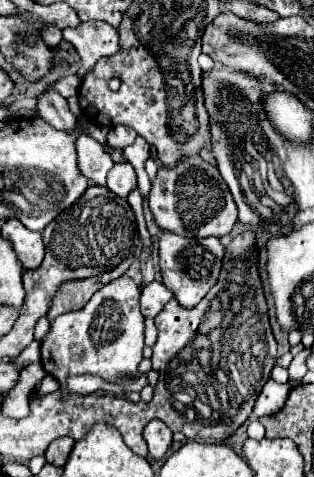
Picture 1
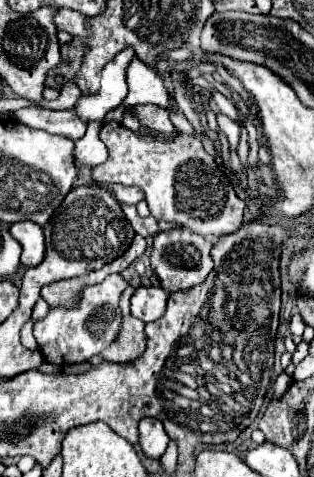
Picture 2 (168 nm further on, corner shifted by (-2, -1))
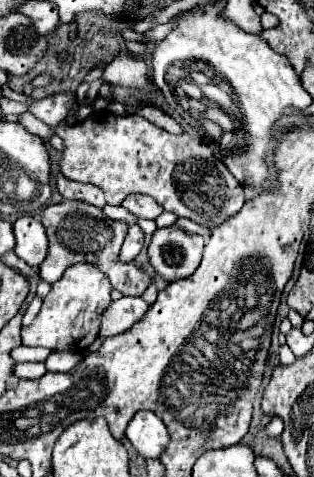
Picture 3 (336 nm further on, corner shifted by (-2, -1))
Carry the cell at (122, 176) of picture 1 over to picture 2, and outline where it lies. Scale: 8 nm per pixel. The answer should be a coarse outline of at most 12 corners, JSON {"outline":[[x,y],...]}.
{"outline":[[112,185],[120,203],[136,205],[144,199],[142,189]]}

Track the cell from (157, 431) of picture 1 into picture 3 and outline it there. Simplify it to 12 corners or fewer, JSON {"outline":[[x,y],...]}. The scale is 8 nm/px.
{"outline":[[138,411],[126,439],[142,457],[160,457],[170,441],[152,411]]}

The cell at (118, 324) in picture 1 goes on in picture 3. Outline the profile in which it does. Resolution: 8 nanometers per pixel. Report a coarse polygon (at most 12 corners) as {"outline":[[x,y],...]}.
{"outline":[[96,263],[52,283],[22,345],[84,351],[112,301]]}

